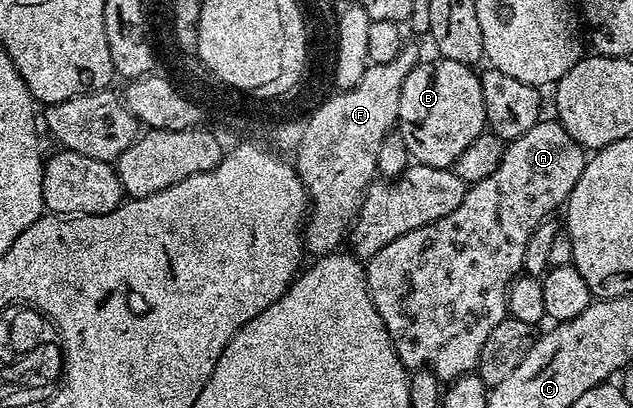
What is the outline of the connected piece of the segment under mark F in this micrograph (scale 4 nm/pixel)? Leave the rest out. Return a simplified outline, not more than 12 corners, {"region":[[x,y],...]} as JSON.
{"region":[[418,62],[370,64],[304,121],[310,257],[358,219]]}

